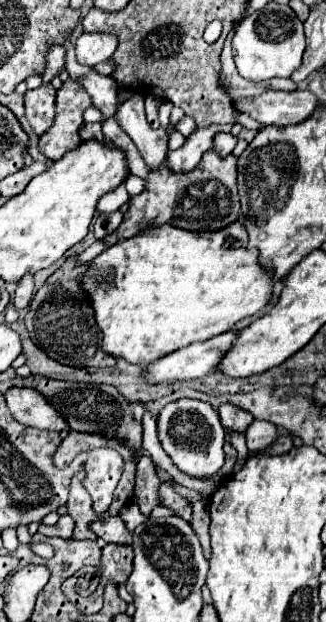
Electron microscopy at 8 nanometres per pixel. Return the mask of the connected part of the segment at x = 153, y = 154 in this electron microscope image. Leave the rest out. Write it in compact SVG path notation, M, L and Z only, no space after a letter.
M133 95L117 109L117 119L121 119L121 127L129 133L133 143L137 145L141 157L149 165L149 169L159 169L167 157L167 126L173 104L164 101L159 107L160 128L153 129L145 119L145 105L141 95Z

